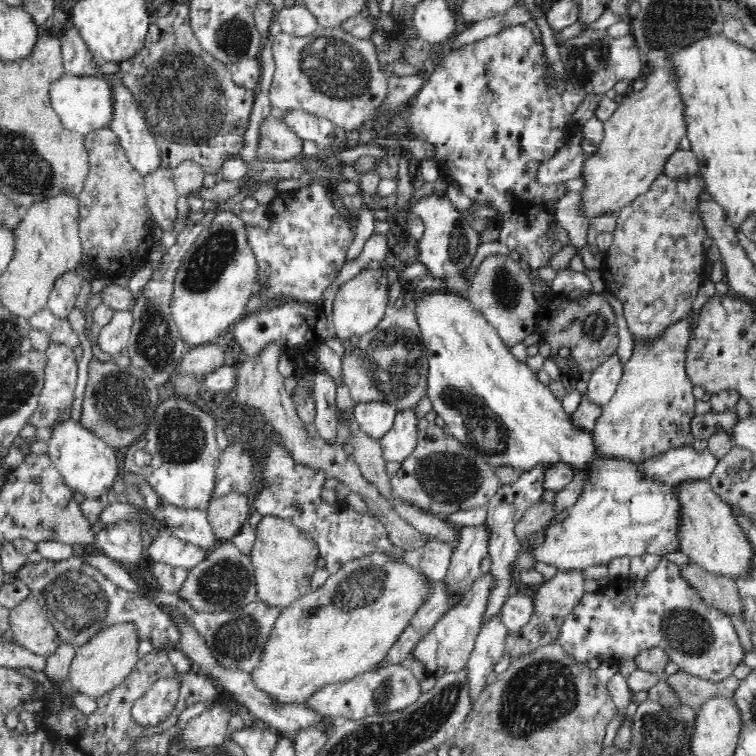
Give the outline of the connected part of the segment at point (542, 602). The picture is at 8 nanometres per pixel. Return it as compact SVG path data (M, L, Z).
M559 570L558 574L548 582L542 584L538 594L534 597L536 600L537 614L534 616L532 623L519 632L509 632L506 636L506 653L512 659L529 654L532 649L540 646L542 643L550 642L552 639L557 639L558 628L562 622L562 618L570 612L570 607L578 598L584 594L584 578L581 570Z

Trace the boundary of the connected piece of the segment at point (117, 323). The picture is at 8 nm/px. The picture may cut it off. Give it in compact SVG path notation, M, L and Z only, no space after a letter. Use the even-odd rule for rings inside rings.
M130 309L115 310L110 322L98 332L98 348L111 358L128 347L133 325L133 314Z

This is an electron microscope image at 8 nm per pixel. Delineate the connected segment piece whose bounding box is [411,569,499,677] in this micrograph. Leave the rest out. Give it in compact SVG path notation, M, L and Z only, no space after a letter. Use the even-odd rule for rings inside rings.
M492 569L469 589L466 597L458 602L454 609L446 611L435 626L424 636L416 648L411 652L412 660L422 668L425 676L439 677L442 674L457 671L468 665L470 656L475 647L475 640L482 624L485 622L494 590L499 586L499 576L495 576Z

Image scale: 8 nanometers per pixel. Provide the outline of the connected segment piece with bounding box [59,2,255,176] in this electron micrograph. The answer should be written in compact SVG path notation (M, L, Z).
M171 2L170 12L166 16L155 16L147 32L146 48L140 58L122 62L114 71L103 71L102 62L91 54L76 28L68 28L59 36L66 72L75 76L103 77L112 85L118 80L118 85L122 85L122 89L126 89L132 96L148 129L156 136L161 151L161 168L173 170L182 165L182 162L190 161L200 165L208 176L220 176L224 174L226 162L239 158L255 95L240 89L230 75L229 66L221 65L221 61L209 56L201 48L191 29L189 7L186 4Z

